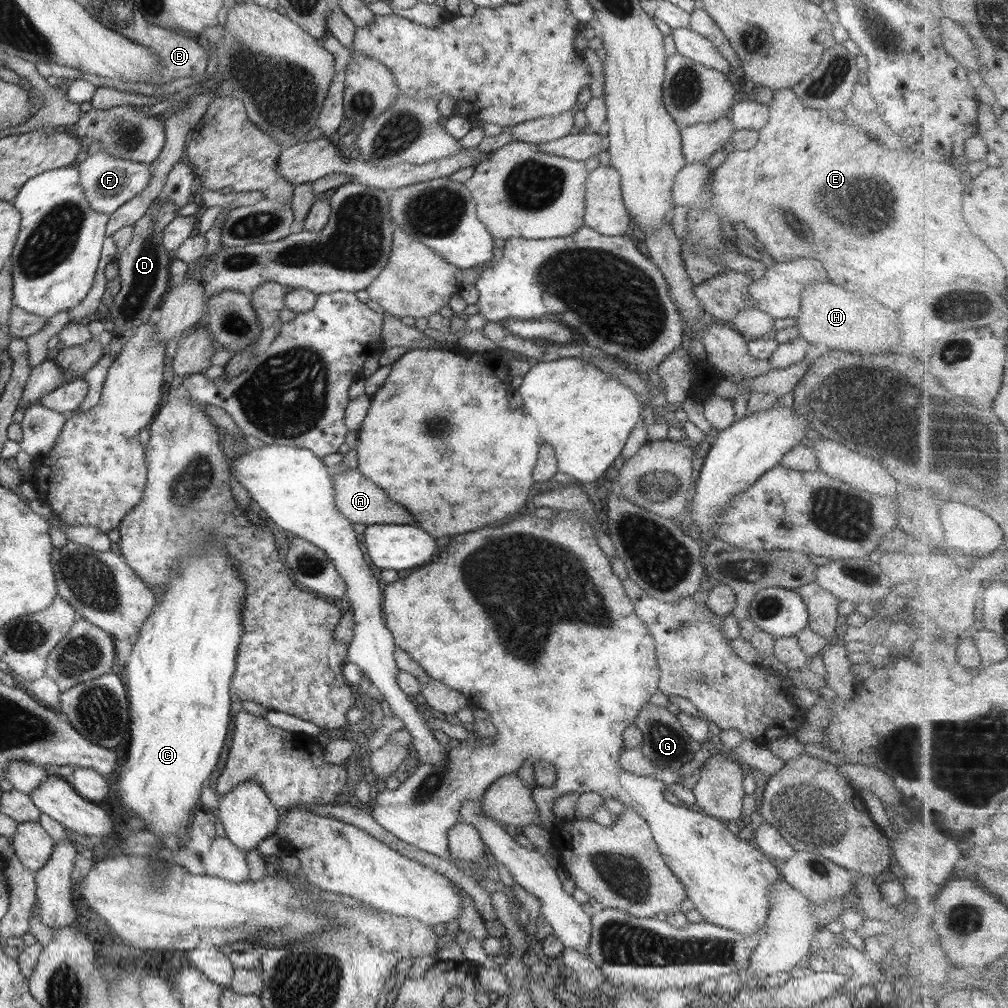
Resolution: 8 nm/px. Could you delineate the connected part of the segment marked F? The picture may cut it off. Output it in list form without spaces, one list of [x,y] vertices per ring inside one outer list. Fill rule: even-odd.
[[[99,148],[95,154],[85,158],[78,164],[77,170],[79,170],[80,184],[89,206],[104,215],[115,212],[119,205],[143,191],[152,176],[147,164],[112,158],[105,153],[103,148]]]

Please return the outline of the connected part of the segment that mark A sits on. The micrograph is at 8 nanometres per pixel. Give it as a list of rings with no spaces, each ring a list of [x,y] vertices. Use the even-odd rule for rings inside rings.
[[[348,469],[339,474],[330,472],[331,483],[334,486],[335,508],[352,525],[371,524],[405,524],[413,526],[411,514],[405,511],[399,504],[390,500],[377,485],[367,480],[357,469]]]

